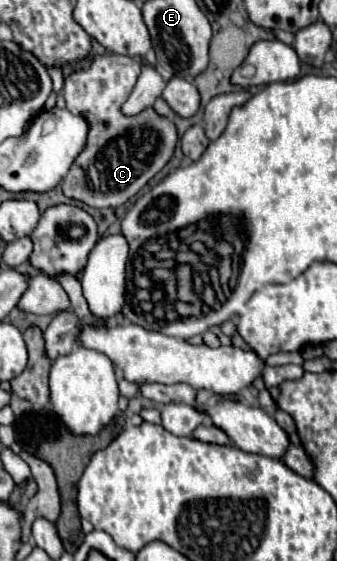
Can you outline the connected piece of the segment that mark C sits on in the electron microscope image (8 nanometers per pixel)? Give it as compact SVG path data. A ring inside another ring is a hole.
M104 53L104 55L94 55L90 61L90 67L86 69L76 69L64 79L64 99L66 99L66 109L78 115L84 115L88 121L88 141L82 153L76 157L72 163L70 171L62 179L62 191L66 197L78 199L82 203L88 203L90 197L90 207L118 207L124 205L128 199L132 199L174 155L174 149L178 145L178 129L170 117L158 115L152 107L144 109L142 113L128 117L120 111L120 105L130 97L132 87L140 75L140 61L136 57L126 57L118 53Z

